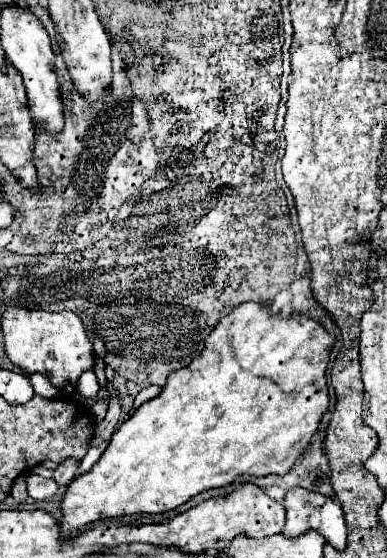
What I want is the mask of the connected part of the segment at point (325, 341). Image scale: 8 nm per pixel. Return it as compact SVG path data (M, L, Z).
M242 303L240 307L234 309L234 313L226 315L224 319L218 321L218 325L214 327L210 339L206 339L204 351L200 355L200 359L194 359L188 367L184 367L182 371L174 373L168 377L168 383L164 385L164 391L160 393L160 397L150 399L150 403L144 403L142 407L138 407L112 435L106 451L102 453L102 457L94 463L94 467L84 473L78 475L66 489L62 503L60 503L60 535L62 539L70 539L72 531L78 531L82 525L98 521L98 519L110 519L110 517L122 517L122 515L130 515L130 513L166 513L170 509L176 509L178 505L186 503L190 497L214 489L214 487L224 487L234 483L240 475L270 475L270 473L286 473L294 463L304 447L310 443L310 437L316 433L320 417L326 413L328 409L328 385L326 385L326 365L328 365L328 349L332 347L334 337L314 319L306 317L306 315L290 315L288 319L282 319L280 315L270 315L268 307L262 307L258 303Z

